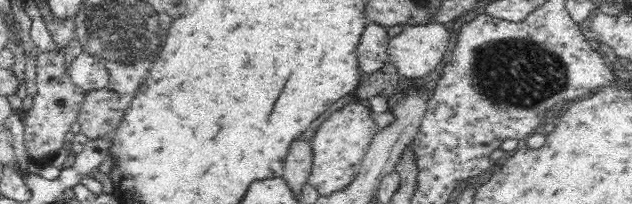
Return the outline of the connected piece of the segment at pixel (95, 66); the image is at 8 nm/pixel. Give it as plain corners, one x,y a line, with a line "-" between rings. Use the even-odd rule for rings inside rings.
84,50
77,54
69,68
71,81
86,91
101,88
109,82
109,74
105,72
104,65
94,55

